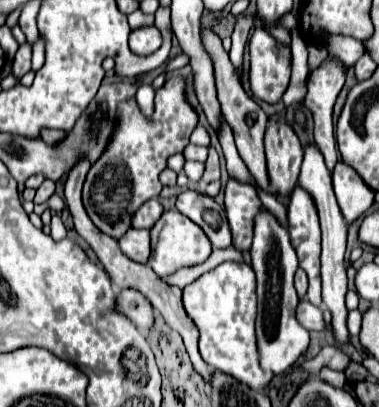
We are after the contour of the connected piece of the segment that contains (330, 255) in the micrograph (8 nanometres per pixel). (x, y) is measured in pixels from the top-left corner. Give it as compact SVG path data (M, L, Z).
M314 143L304 147L304 161L302 161L302 173L300 173L300 187L304 187L308 191L308 195L312 195L312 201L316 205L318 217L320 217L320 229L322 229L322 303L326 305L326 309L332 313L332 335L336 345L344 345L350 343L350 335L348 335L348 327L346 327L346 317L348 317L348 309L346 309L346 291L348 291L348 281L346 281L346 265L344 265L344 251L346 251L346 221L340 213L340 207L336 203L336 195L332 191L332 177L330 171L324 165L324 157L320 155L318 147Z

